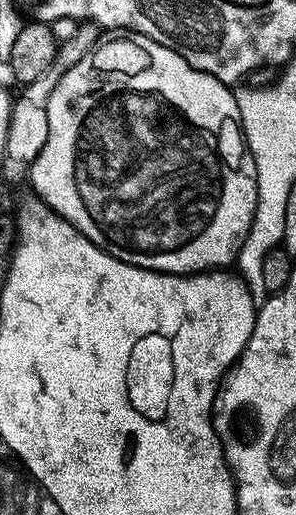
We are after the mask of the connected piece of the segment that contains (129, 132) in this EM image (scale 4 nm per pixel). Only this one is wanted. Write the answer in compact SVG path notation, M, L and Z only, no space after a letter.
M119 35L116 41L104 40L81 59L57 83L53 95L49 95L49 139L31 164L29 178L34 196L44 201L54 213L64 217L77 227L93 244L109 255L142 269L156 269L158 273L190 275L219 271L236 260L243 238L249 235L249 227L255 218L257 207L257 167L253 155L247 149L243 126L239 123L239 108L232 86L221 83L213 75L195 69L177 51L149 39L145 35Z

